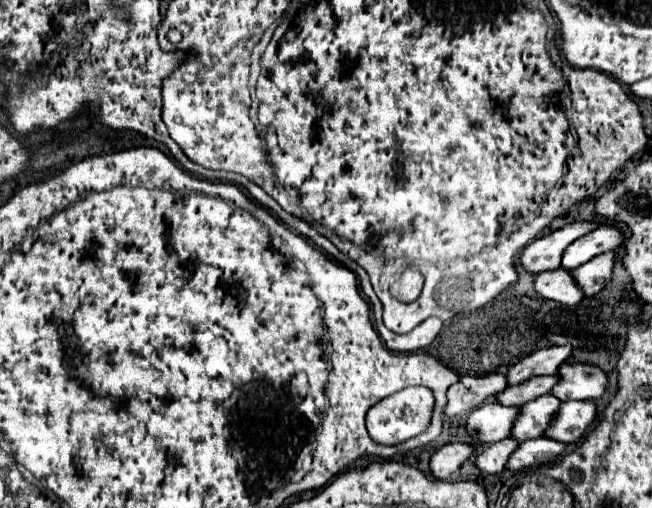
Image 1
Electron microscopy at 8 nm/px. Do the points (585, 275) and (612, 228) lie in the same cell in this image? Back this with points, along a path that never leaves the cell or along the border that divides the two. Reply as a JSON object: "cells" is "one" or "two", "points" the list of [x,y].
{"cells":"two","points":[[571,271],[579,268],[580,265],[586,264],[595,256],[599,256],[599,254],[613,250],[619,251]]}

